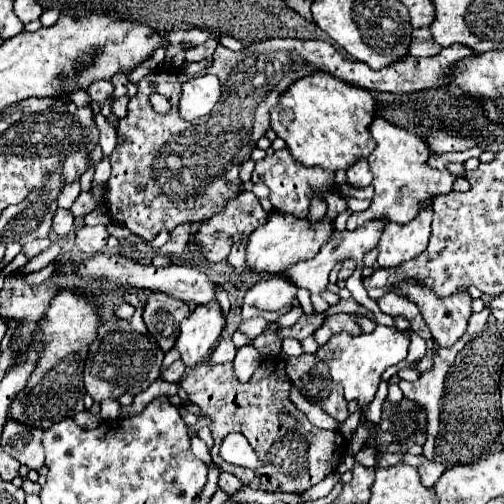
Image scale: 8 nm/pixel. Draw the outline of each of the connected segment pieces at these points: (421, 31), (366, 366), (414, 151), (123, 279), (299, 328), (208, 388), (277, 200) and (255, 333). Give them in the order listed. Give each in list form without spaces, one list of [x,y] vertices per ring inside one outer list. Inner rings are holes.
[[[416,28],[412,32],[412,46],[408,48],[408,54],[412,54],[412,56],[434,56],[440,50],[442,50],[442,46],[432,40],[428,28]]]
[[[378,326],[372,334],[358,334],[358,336],[350,336],[350,334],[336,334],[332,336],[324,346],[320,346],[316,350],[316,358],[318,362],[326,362],[332,380],[344,388],[344,396],[346,400],[358,400],[359,409],[340,424],[339,430],[343,436],[349,440],[357,429],[361,417],[362,404],[372,402],[378,384],[380,384],[380,376],[382,372],[392,366],[398,364],[406,358],[408,354],[408,336],[404,332],[396,332],[388,326]]]
[[[374,116],[370,124],[370,134],[376,142],[376,148],[368,156],[370,172],[374,176],[374,182],[372,182],[374,198],[372,198],[372,206],[366,212],[352,212],[346,226],[348,230],[356,230],[370,218],[388,218],[390,222],[406,224],[418,214],[420,202],[424,202],[430,196],[452,192],[456,176],[450,172],[432,170],[426,166],[428,146],[424,146],[422,138],[418,138],[414,132],[398,124],[392,124],[382,116]]]
[[[96,254],[88,260],[84,260],[80,266],[80,272],[84,276],[94,276],[94,278],[108,278],[114,280],[118,284],[126,284],[126,286],[134,286],[134,288],[148,288],[148,290],[160,290],[166,292],[178,300],[184,300],[188,304],[208,304],[212,298],[216,298],[218,294],[218,286],[202,272],[198,272],[192,266],[166,266],[166,268],[154,268],[154,266],[142,266],[136,264],[124,256],[118,254]]]
[[[324,314],[302,316],[294,326],[290,326],[290,328],[280,328],[280,338],[282,338],[282,340],[284,340],[284,338],[294,338],[294,340],[300,340],[300,342],[302,342],[306,336],[314,334],[316,328],[320,328],[320,324],[322,324],[324,318],[326,318]]]
[[[270,356],[264,358],[258,370],[252,374],[252,378],[246,384],[240,384],[234,376],[232,362],[226,364],[212,364],[208,360],[200,362],[194,368],[188,368],[184,378],[180,380],[180,386],[188,392],[190,402],[198,404],[204,416],[210,416],[212,424],[212,436],[214,446],[210,450],[212,460],[220,466],[220,470],[226,470],[240,478],[244,486],[250,486],[254,490],[264,492],[296,492],[302,494],[314,484],[322,482],[328,474],[334,472],[338,460],[344,454],[344,444],[338,436],[338,432],[320,430],[310,424],[304,412],[300,412],[288,398],[290,392],[290,380],[284,370],[284,360]],[[278,410],[290,410],[290,414],[298,416],[298,426],[294,430],[286,430],[278,422]],[[240,432],[248,438],[250,446],[254,448],[256,456],[260,458],[262,466],[256,470],[242,468],[228,464],[218,454],[220,442],[226,434]]]
[[[284,148],[280,152],[274,152],[272,156],[266,156],[264,160],[256,162],[256,168],[252,172],[254,184],[264,184],[270,188],[270,202],[274,210],[282,214],[296,214],[296,218],[306,218],[310,212],[310,202],[314,196],[324,198],[328,190],[334,188],[334,172],[324,168],[308,168],[292,158],[292,154]]]
[[[258,316],[250,320],[243,321],[238,331],[244,333],[249,339],[255,339],[267,329],[269,322],[264,318]]]

